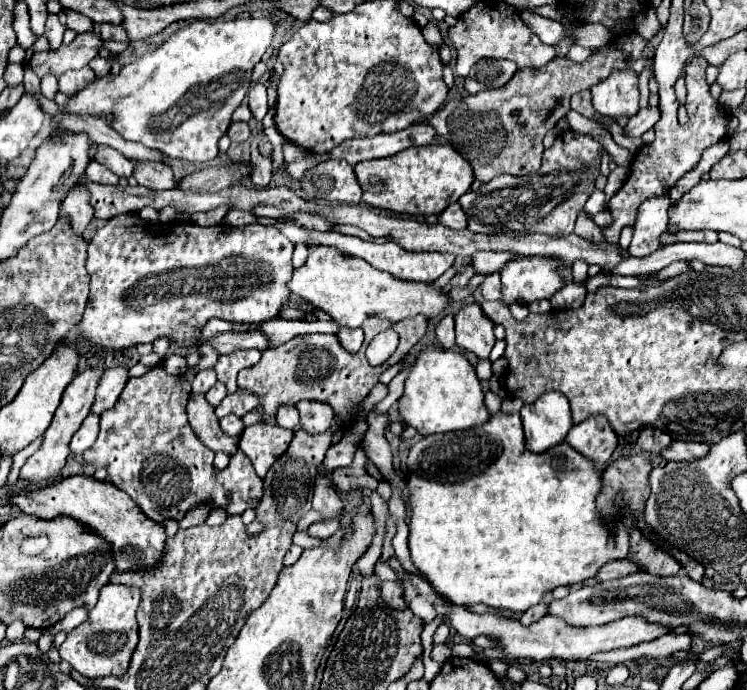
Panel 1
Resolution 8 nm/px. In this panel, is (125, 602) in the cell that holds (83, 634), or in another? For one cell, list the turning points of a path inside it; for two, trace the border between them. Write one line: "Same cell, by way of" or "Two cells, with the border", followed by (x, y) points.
Same cell, by way of (105, 619)

